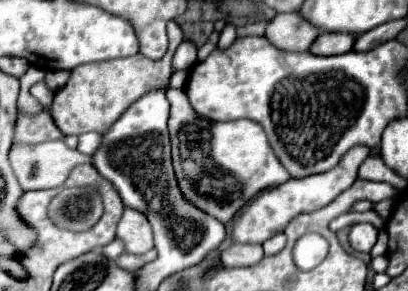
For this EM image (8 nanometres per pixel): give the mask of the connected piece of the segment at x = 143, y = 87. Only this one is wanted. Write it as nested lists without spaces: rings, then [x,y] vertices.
[[[175,20],[167,22],[169,50],[161,60],[149,60],[141,54],[129,58],[113,58],[91,64],[81,64],[71,70],[71,78],[65,88],[57,90],[53,100],[53,120],[61,128],[64,136],[79,136],[87,132],[103,132],[147,90],[167,86],[171,78],[171,58],[177,46],[183,42],[183,32]]]

